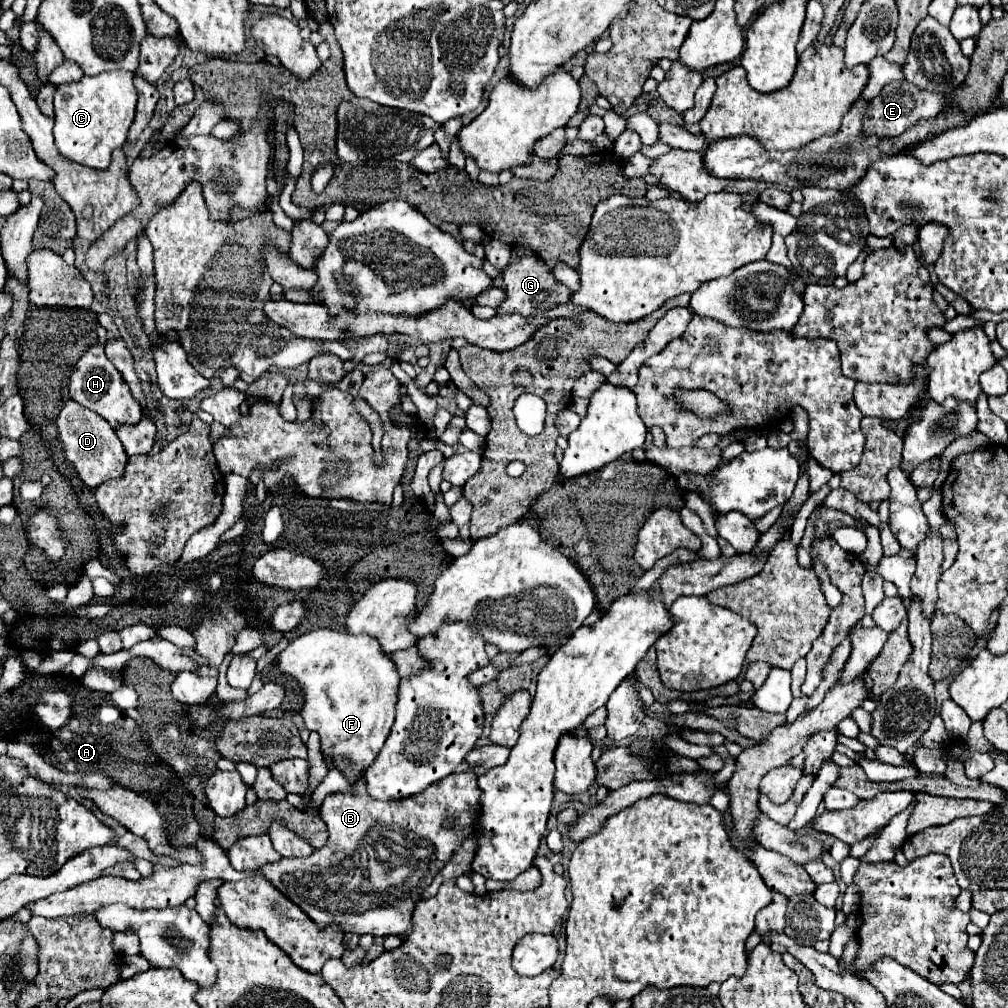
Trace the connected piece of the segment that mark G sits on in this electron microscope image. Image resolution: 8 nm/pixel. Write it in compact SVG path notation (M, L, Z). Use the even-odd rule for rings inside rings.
M521 257L517 263L511 263L505 271L503 271L503 285L505 285L505 293L507 297L503 299L501 307L497 307L497 315L501 315L503 311L519 311L521 315L539 315L539 311L547 311L551 307L557 307L559 303L567 303L569 301L569 287L565 287L563 283L559 283L549 267L543 263L543 259L539 257Z

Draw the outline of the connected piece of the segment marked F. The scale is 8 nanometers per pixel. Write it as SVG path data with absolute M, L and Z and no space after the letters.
M317 629L293 639L287 649L277 655L275 667L299 685L303 697L301 717L309 731L317 731L321 735L321 751L339 761L349 761L351 765L339 763L337 769L343 771L347 779L355 781L361 771L375 761L395 721L397 687L401 677L391 655L383 651L381 643L377 639L371 639L369 635L349 635L331 629Z

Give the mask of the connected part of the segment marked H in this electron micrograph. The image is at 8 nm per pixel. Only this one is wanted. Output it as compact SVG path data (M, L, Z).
M99 327L99 343L89 347L79 359L79 363L75 363L75 371L69 383L71 397L79 401L83 407L99 413L105 421L109 421L113 429L117 429L117 425L123 425L123 423L137 423L143 417L143 409L139 407L139 401L131 395L131 389L127 387L127 383L123 383L123 377L119 375L119 371L115 371L115 365L107 359L103 347L105 347L105 329Z

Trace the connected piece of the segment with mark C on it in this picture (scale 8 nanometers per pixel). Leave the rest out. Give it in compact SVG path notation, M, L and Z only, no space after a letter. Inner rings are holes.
M105 71L95 77L81 77L75 83L59 85L55 93L55 145L59 151L83 165L107 169L113 149L123 147L137 107L133 73Z

